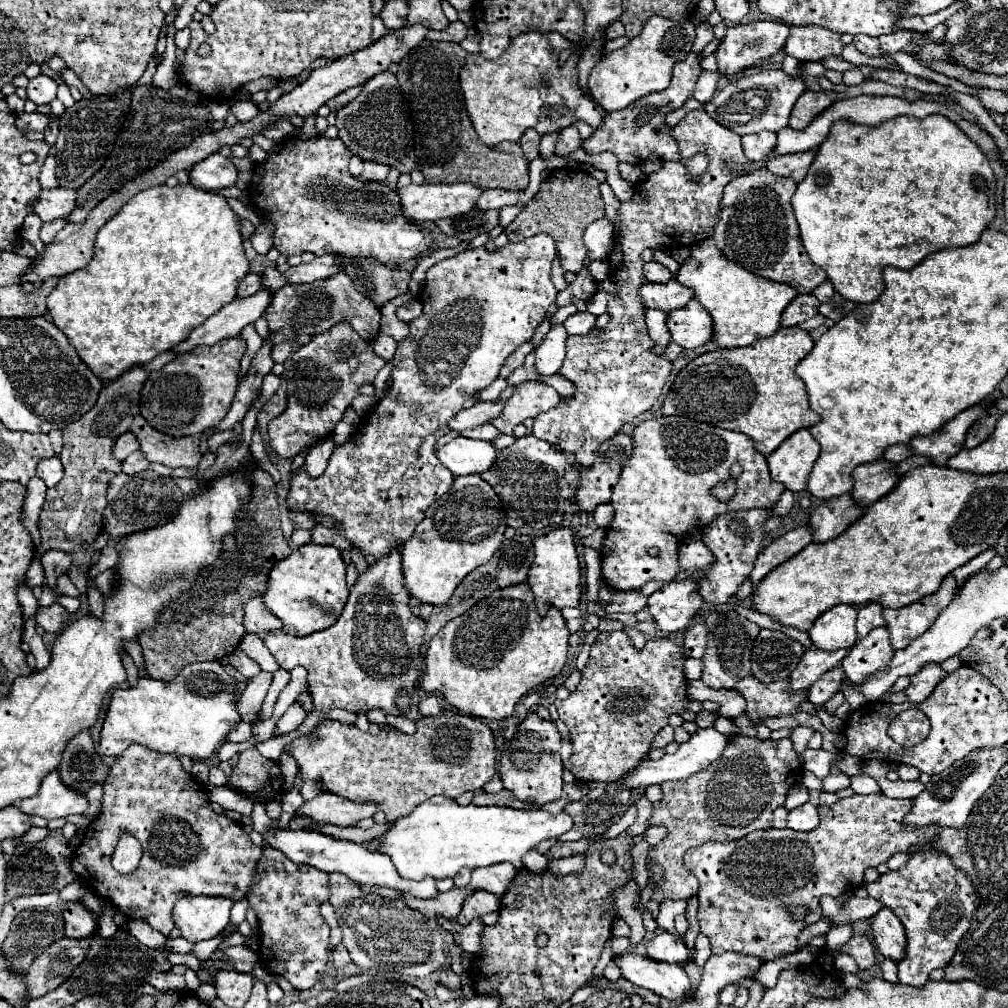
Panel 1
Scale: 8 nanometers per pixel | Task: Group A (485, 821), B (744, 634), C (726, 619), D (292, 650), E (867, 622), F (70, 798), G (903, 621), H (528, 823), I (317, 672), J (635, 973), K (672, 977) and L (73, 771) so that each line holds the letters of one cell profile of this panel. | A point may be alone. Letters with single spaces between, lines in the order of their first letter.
A H
B C
D I
E
F
G
J K
L

